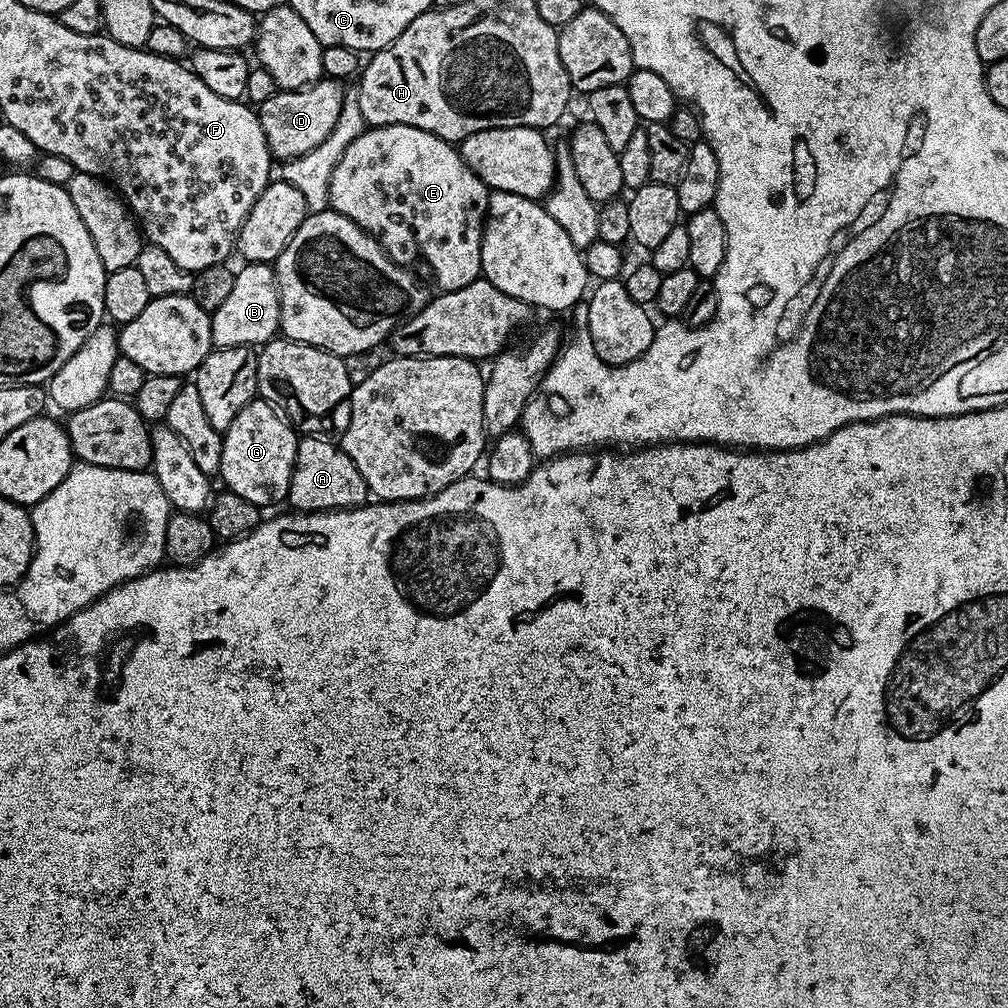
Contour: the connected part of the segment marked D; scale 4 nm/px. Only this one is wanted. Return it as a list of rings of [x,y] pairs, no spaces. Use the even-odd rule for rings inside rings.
[[[321,78],[308,88],[293,92],[277,90],[265,104],[259,105],[260,125],[266,134],[266,142],[277,161],[293,160],[302,154],[310,154],[314,146],[326,142],[338,122],[338,114],[344,105],[345,85],[339,80]]]

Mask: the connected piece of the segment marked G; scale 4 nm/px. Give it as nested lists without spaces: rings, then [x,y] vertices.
[[[255,399],[242,410],[238,418],[222,434],[222,466],[218,473],[224,479],[227,491],[242,494],[246,502],[261,506],[283,501],[288,494],[290,478],[296,461],[297,429],[267,400]]]

